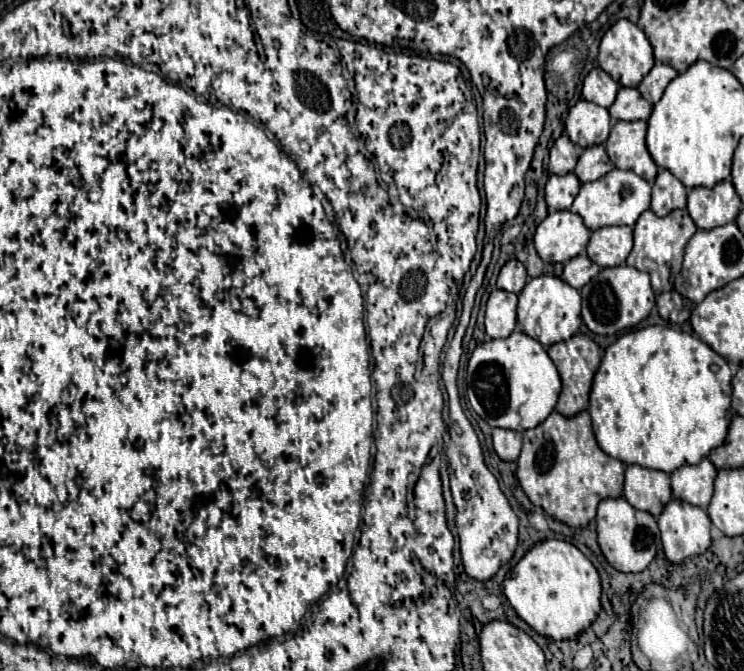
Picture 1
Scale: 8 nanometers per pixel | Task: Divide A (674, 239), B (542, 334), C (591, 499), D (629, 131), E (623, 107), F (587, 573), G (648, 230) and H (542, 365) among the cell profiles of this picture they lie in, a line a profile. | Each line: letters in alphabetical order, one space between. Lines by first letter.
A G
B
C
D
E
F
H

